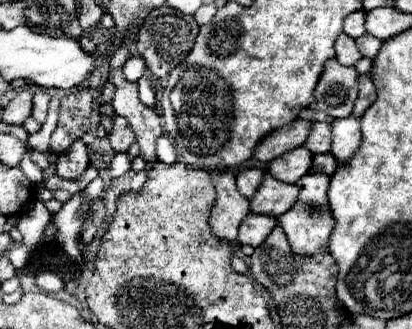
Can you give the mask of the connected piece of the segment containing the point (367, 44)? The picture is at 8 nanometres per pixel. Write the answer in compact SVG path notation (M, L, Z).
M365 34L363 38L357 38L355 42L357 42L359 52L361 52L363 56L371 58L371 60L379 54L379 48L381 48L381 44L383 44L379 38L375 38L375 36L371 36L371 34Z

